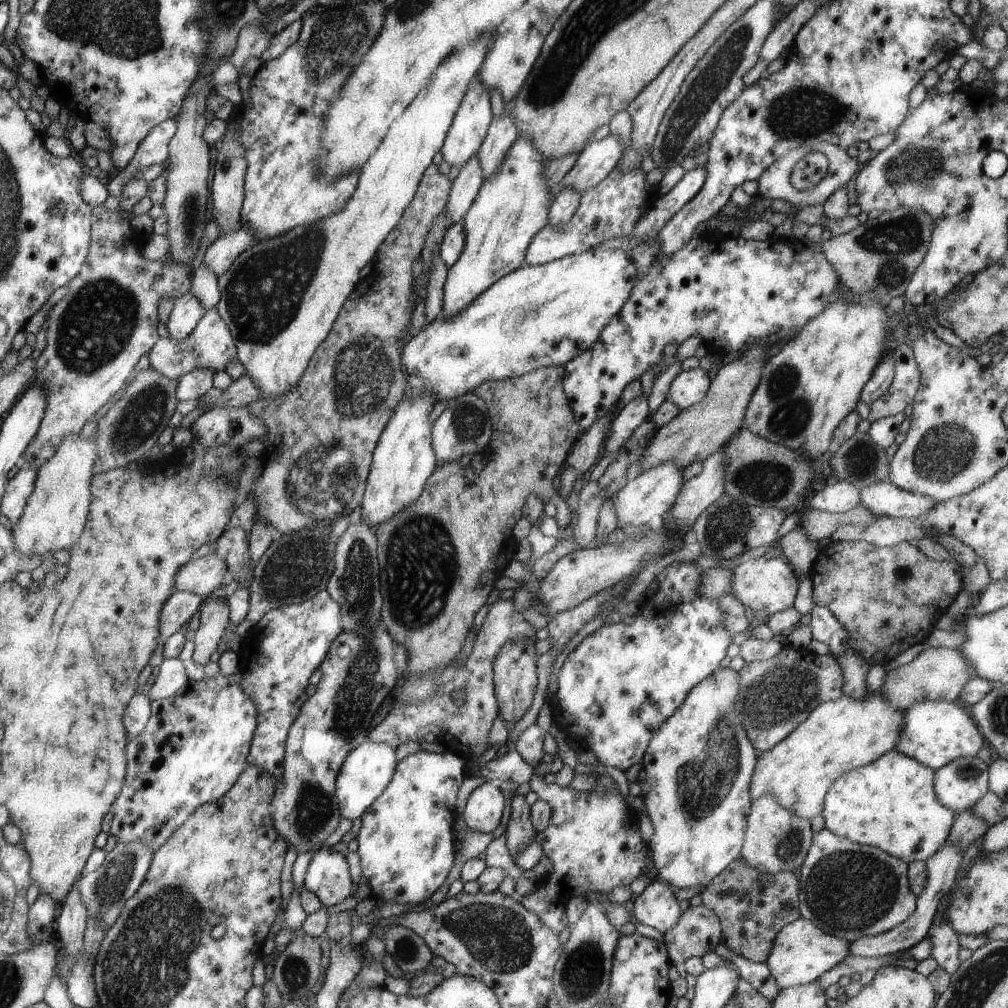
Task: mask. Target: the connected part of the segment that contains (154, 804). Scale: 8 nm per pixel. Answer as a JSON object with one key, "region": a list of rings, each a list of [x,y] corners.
{"region":[[[239,670],[237,674],[230,674],[230,676],[224,676],[224,674],[218,672],[212,678],[204,677],[200,682],[190,681],[188,687],[178,690],[178,693],[174,694],[174,697],[151,702],[151,716],[148,724],[146,724],[146,730],[140,736],[130,740],[130,744],[128,744],[127,750],[130,750],[130,752],[127,751],[127,755],[130,756],[130,760],[128,760],[128,777],[125,780],[126,784],[121,791],[121,795],[113,803],[114,818],[110,822],[112,827],[108,833],[109,835],[116,836],[118,841],[122,843],[140,840],[143,844],[150,846],[150,848],[156,851],[173,837],[180,826],[185,825],[189,821],[189,818],[200,806],[218,800],[218,798],[225,796],[233,789],[237,783],[237,779],[241,777],[241,774],[248,765],[249,751],[252,746],[254,731],[258,724],[257,705],[254,702],[254,698],[250,698],[250,694],[246,694],[246,690],[242,686],[242,680],[242,670]]]}

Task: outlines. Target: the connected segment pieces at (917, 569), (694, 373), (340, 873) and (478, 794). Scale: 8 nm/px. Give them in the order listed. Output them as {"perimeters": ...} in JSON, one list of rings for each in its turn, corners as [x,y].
{"perimeters":[[[[833,541],[826,548],[820,548],[820,556],[816,561],[816,567],[812,572],[814,595],[813,599],[816,605],[825,607],[838,621],[839,624],[847,631],[850,636],[853,648],[859,653],[859,656],[868,664],[868,666],[882,665],[885,666],[895,660],[898,655],[913,647],[916,642],[925,640],[928,636],[928,630],[934,630],[934,620],[938,620],[942,612],[947,612],[948,606],[957,598],[957,595],[963,591],[964,570],[955,561],[934,561],[928,559],[922,552],[911,543],[902,542],[890,547],[875,546],[865,541]]],[[[702,368],[682,371],[674,378],[667,400],[676,404],[678,409],[687,410],[707,396],[708,386],[711,386],[710,378]]],[[[322,846],[308,866],[303,886],[320,900],[323,907],[342,903],[354,890],[346,858]]],[[[482,784],[468,798],[461,818],[469,830],[478,833],[493,833],[494,828],[502,822],[506,798],[500,788],[492,784]]]]}

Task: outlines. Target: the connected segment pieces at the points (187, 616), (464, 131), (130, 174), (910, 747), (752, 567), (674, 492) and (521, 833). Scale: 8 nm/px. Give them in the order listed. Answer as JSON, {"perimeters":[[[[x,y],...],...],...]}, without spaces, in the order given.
{"perimeters":[[[[178,591],[165,603],[160,616],[160,639],[159,644],[152,658],[150,658],[150,666],[156,668],[163,660],[163,645],[166,640],[181,630],[187,628],[189,621],[193,616],[198,616],[204,598],[191,594],[190,592]]],[[[478,75],[470,82],[468,92],[461,101],[460,109],[450,126],[449,137],[446,138],[445,147],[442,150],[443,160],[452,167],[462,169],[469,159],[481,149],[482,142],[485,141],[489,127],[493,123],[493,118],[489,88],[485,86],[481,76]]],[[[176,118],[166,120],[158,124],[147,136],[140,142],[134,157],[130,163],[114,178],[108,185],[110,195],[120,195],[123,187],[135,179],[138,172],[147,170],[155,164],[163,164],[169,158],[169,143],[177,132],[178,122]]],[[[925,701],[914,704],[909,710],[904,711],[904,714],[906,714],[907,724],[898,746],[895,747],[896,750],[908,755],[909,758],[916,759],[923,766],[932,768],[935,772],[961,757],[976,757],[981,748],[988,745],[974,718],[960,702]]],[[[767,555],[753,558],[733,569],[731,594],[754,612],[770,616],[787,610],[794,604],[796,592],[798,592],[798,576],[794,574],[794,566],[782,556],[772,558]]],[[[667,461],[648,471],[642,471],[637,478],[630,480],[612,499],[617,510],[620,528],[625,524],[644,528],[652,518],[664,518],[675,506],[683,484],[683,468],[679,467],[676,462]]],[[[515,794],[510,802],[510,816],[506,824],[506,843],[514,857],[521,849],[535,838],[536,828],[531,820],[532,807],[525,802],[525,796]]]]}

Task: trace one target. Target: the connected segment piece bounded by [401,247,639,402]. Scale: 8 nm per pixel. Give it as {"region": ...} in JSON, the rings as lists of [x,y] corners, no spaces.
{"region":[[[598,247],[578,255],[569,255],[555,259],[553,262],[544,265],[526,264],[513,273],[509,273],[501,281],[497,281],[489,290],[486,290],[480,298],[476,298],[462,313],[450,319],[441,318],[424,325],[421,330],[416,331],[414,337],[410,337],[405,342],[404,349],[401,351],[401,366],[404,368],[404,374],[408,376],[412,393],[417,395],[425,389],[430,389],[437,396],[437,402],[442,400],[449,401],[462,394],[473,393],[482,382],[489,381],[490,379],[505,380],[523,376],[542,367],[565,366],[568,362],[573,361],[575,357],[592,349],[601,337],[605,327],[623,310],[639,282],[637,269],[636,264],[632,259],[628,258],[628,254],[624,250],[610,250],[610,248],[602,250],[602,248]]]}

